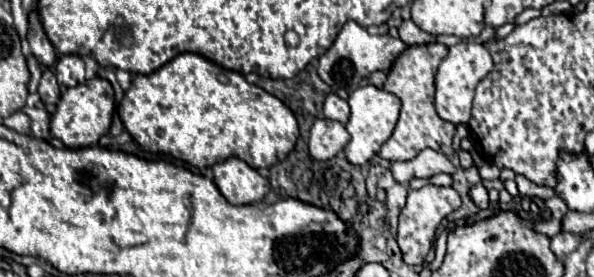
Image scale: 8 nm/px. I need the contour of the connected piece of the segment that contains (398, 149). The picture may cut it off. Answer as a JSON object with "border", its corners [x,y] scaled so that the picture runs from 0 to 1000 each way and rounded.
{"border":[[[721,155],[721,162],[694,162],[684,170],[684,184],[663,220],[653,285],[646,300],[646,321],[670,343],[677,365],[673,430],[670,430],[670,473],[660,480],[660,495],[643,523],[640,567],[650,581],[687,581],[697,574],[710,538],[724,531],[731,545],[747,552],[751,567],[764,560],[761,538],[761,495],[764,458],[758,437],[747,437],[737,422],[731,394],[731,278],[741,220],[754,199],[754,170],[744,155]]]}

